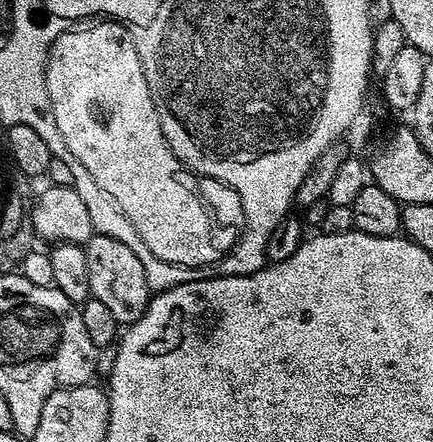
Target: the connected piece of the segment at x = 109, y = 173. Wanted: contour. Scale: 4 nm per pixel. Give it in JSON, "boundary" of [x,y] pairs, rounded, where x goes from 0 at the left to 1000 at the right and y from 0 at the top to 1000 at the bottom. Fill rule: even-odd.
{"boundary":[[[229,43],[189,61],[157,63],[139,79],[109,118],[104,152],[104,197],[113,206],[113,226],[122,242],[125,267],[132,269],[134,294],[150,314],[152,330],[215,396],[233,432],[252,432],[279,464],[279,477],[296,489],[298,505],[316,514],[316,532],[335,541],[335,552],[363,586],[381,586],[381,595],[457,604],[490,600],[513,586],[540,559],[552,534],[561,527],[566,484],[561,462],[547,441],[524,419],[497,410],[487,400],[457,400],[430,380],[425,367],[404,353],[402,342],[386,328],[372,287],[363,287],[367,269],[330,269],[330,229],[349,213],[344,188],[335,188],[335,161],[326,133],[316,124],[312,90],[291,57],[263,43]],[[300,84],[293,97],[275,97]],[[275,215],[321,215],[321,278],[307,292],[289,283],[266,287],[266,319],[247,319],[247,305],[224,305],[233,283],[247,283],[252,242],[279,229]]]}

